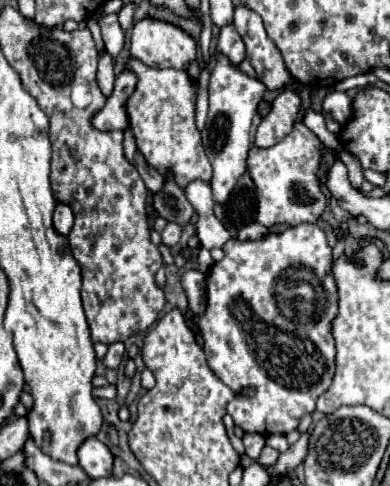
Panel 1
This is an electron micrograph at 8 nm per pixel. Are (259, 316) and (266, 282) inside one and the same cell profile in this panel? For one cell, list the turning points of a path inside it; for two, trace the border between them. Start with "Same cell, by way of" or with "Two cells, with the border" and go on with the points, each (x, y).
Same cell, by way of (255, 304)

